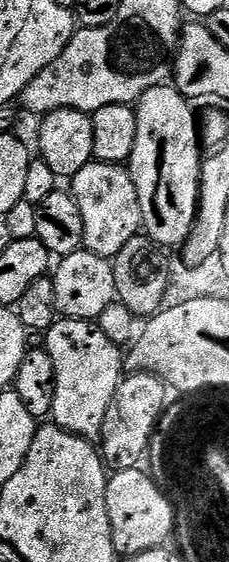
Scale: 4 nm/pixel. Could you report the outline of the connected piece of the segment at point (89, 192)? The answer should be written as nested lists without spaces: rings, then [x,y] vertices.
[[[92,162],[72,176],[71,194],[83,213],[84,250],[112,260],[142,230],[139,197],[128,170],[119,163]]]

